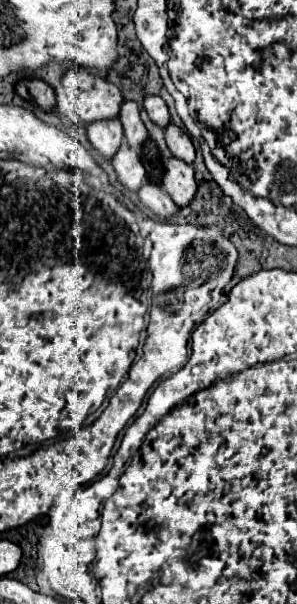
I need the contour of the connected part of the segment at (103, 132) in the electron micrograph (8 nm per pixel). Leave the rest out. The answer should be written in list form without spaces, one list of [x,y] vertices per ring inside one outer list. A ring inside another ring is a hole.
[[[120,119],[94,121],[86,125],[86,129],[88,129],[88,139],[94,145],[94,149],[98,149],[106,159],[112,159],[124,139]]]

